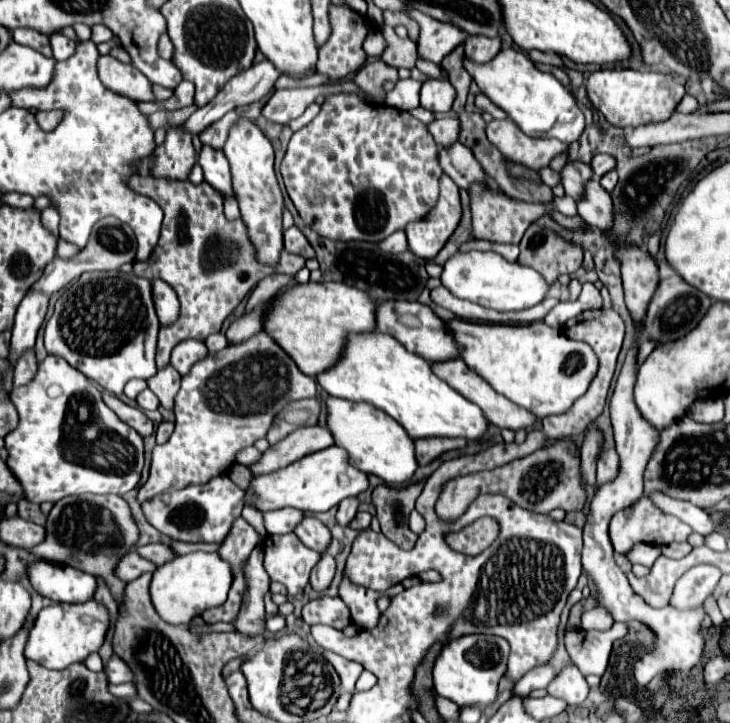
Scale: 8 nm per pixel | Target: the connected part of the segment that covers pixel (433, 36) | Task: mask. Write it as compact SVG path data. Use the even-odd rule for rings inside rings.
M407 8L405 14L421 26L421 38L417 42L417 58L441 64L441 60L457 46L465 42L465 32L453 28L453 24L441 24L413 8Z

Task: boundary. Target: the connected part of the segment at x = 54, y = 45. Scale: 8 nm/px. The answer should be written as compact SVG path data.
M55 32L49 36L51 40L51 50L53 50L53 58L55 60L67 60L71 54L73 54L73 48L75 48L75 40L69 40L65 34L61 32Z

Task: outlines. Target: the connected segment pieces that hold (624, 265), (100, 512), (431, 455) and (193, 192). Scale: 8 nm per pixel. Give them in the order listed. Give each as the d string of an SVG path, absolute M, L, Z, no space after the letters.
M631 248L625 252L625 260L621 260L621 276L625 288L625 304L639 326L645 316L645 308L659 284L655 260L647 252Z
M115 494L67 496L65 500L59 500L53 506L53 510L47 516L45 528L47 528L45 544L37 544L37 548L31 548L31 552L43 560L67 564L93 576L105 578L105 582L109 584L111 592L117 598L117 604L121 604L121 592L125 588L125 582L113 576L113 564L117 564L117 560L133 548L139 536L127 502Z
M433 438L433 440L417 440L415 442L415 452L417 452L417 462L421 466L427 466L441 454L449 450L465 450L467 442L465 440L445 440L445 438Z
M133 176L129 186L137 192L153 198L165 212L161 238L151 256L145 262L133 264L133 274L153 280L161 278L173 286L179 296L179 318L159 330L157 342L157 366L163 368L169 362L171 348L185 338L205 340L209 334L221 330L223 320L237 308L247 292L265 276L283 272L295 276L303 266L303 258L281 252L281 264L277 268L265 268L253 258L253 248L245 236L245 224L241 220L229 222L223 216L223 196L209 184L191 184L187 180L163 180L153 176Z

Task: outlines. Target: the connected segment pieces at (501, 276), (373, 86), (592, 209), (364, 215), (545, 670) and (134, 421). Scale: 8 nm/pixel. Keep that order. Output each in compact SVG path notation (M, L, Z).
M477 250L453 254L443 266L441 282L457 298L465 298L499 312L527 310L539 304L551 290L551 284L537 270L523 266L519 262L509 262L497 252L477 252Z
M381 58L367 62L353 78L353 82L361 86L361 90L365 90L367 94L371 94L375 100L381 100L381 102L385 100L385 90L381 88L385 80L397 82L397 70L385 64Z
M597 180L585 182L583 198L577 200L577 212L587 224L597 224L601 228L609 228L609 224L613 224L611 196Z
M355 94L327 96L319 116L291 136L281 162L285 190L303 222L319 236L337 242L381 242L409 222L421 220L437 202L441 174L437 144L423 122L405 110L369 104Z
M543 664L543 666L535 666L533 670L529 670L513 688L513 694L517 696L529 696L531 690L535 688L547 688L551 684L551 680L557 676L557 668Z
M103 392L103 402L109 404L109 408L111 408L125 424L129 424L131 428L135 428L143 438L153 432L153 422L151 422L139 408L127 406L125 402L121 402L117 396L113 396L113 394L109 394L109 392Z

